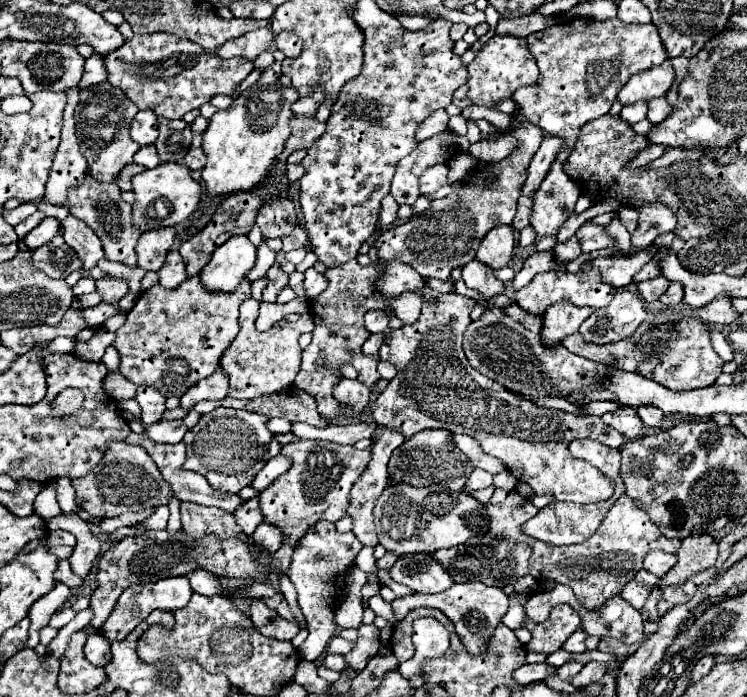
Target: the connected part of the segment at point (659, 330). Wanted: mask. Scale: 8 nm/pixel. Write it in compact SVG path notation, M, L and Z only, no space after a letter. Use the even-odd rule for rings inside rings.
M682 319L676 325L672 325L678 333L670 335L668 333L668 325L660 325L654 329L648 329L644 333L644 337L640 339L640 343L656 343L656 339L664 339L668 341L666 349L660 353L658 361L656 357L644 359L638 367L638 373L642 373L644 377L672 389L672 391L686 391L686 389L700 389L700 387L708 387L712 385L718 375L722 373L724 361L720 359L720 355L714 351L712 341L708 337L706 325L698 319Z

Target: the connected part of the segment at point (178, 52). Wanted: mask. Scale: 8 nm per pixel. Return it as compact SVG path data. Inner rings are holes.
M164 31L150 35L134 35L120 49L104 57L108 69L108 81L122 89L138 109L150 109L158 117L182 119L184 113L200 109L212 99L212 95L232 95L234 87L254 69L252 61L244 57L220 59L210 55L200 45L168 35Z

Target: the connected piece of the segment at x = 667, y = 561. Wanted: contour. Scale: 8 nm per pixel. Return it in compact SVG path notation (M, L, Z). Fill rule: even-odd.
M652 551L644 557L644 569L654 573L656 577L664 577L676 563L676 555L664 551Z

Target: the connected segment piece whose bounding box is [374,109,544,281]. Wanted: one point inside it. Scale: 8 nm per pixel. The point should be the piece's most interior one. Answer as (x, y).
(446, 236)

